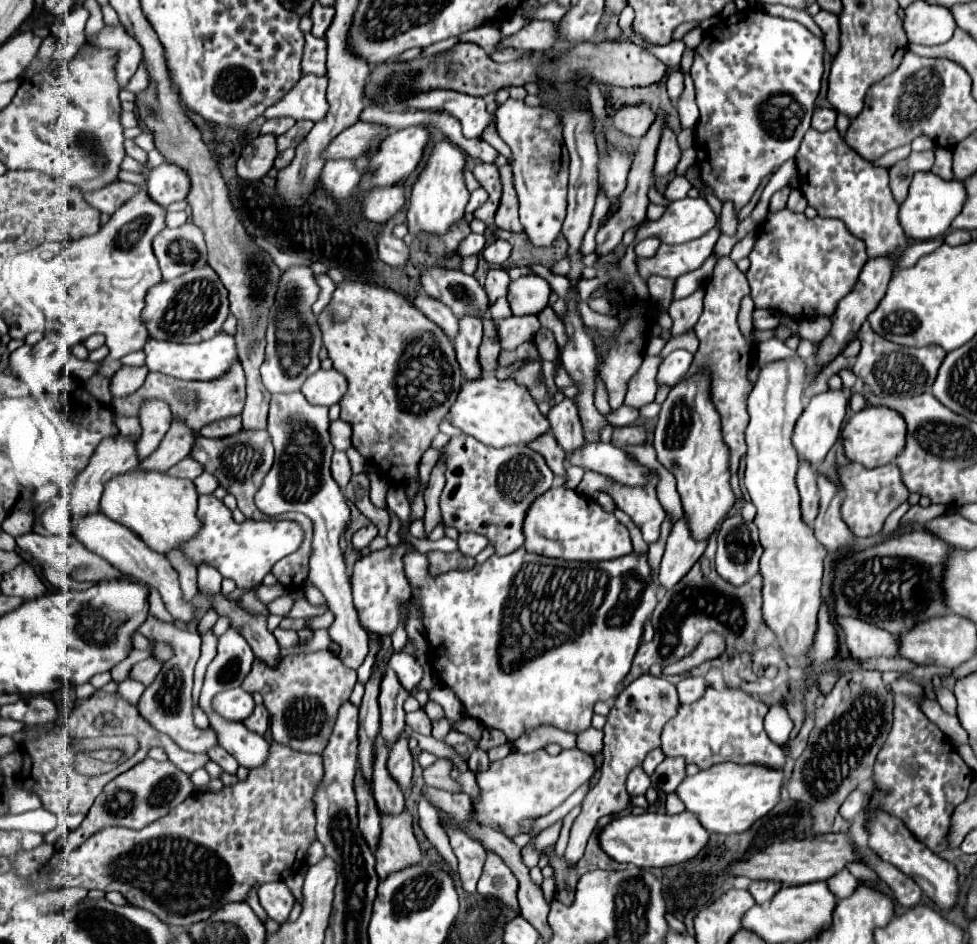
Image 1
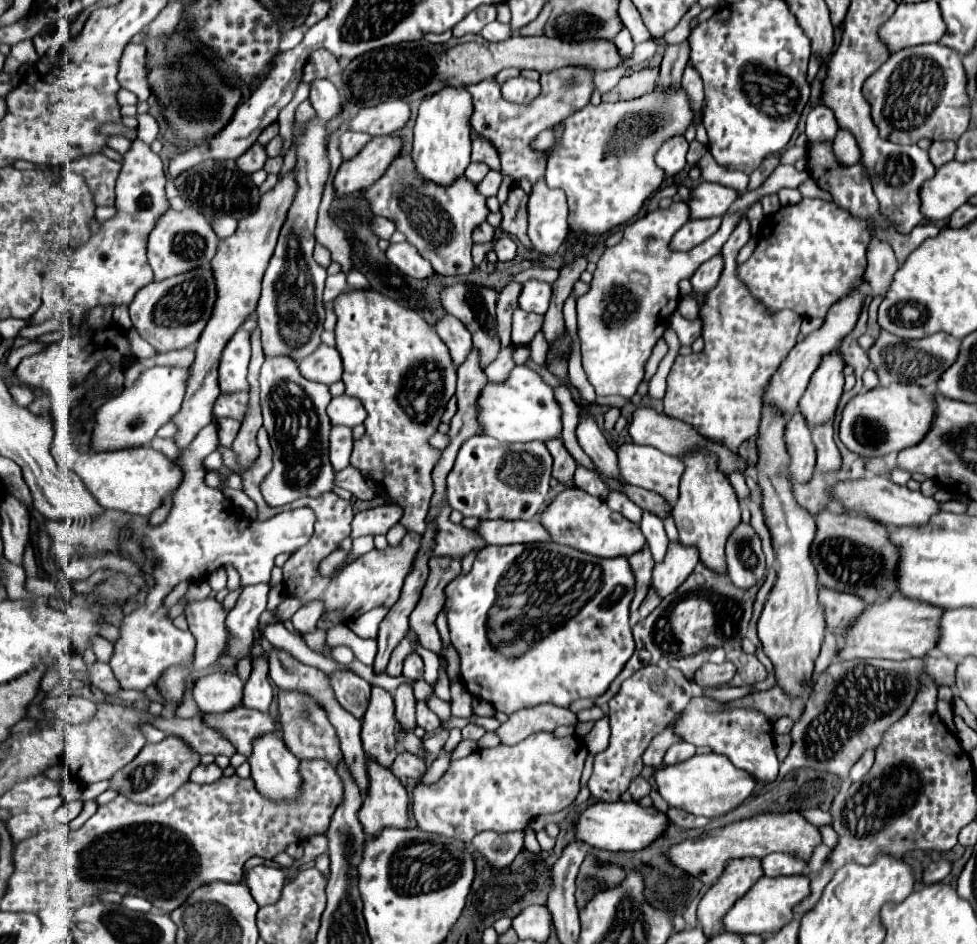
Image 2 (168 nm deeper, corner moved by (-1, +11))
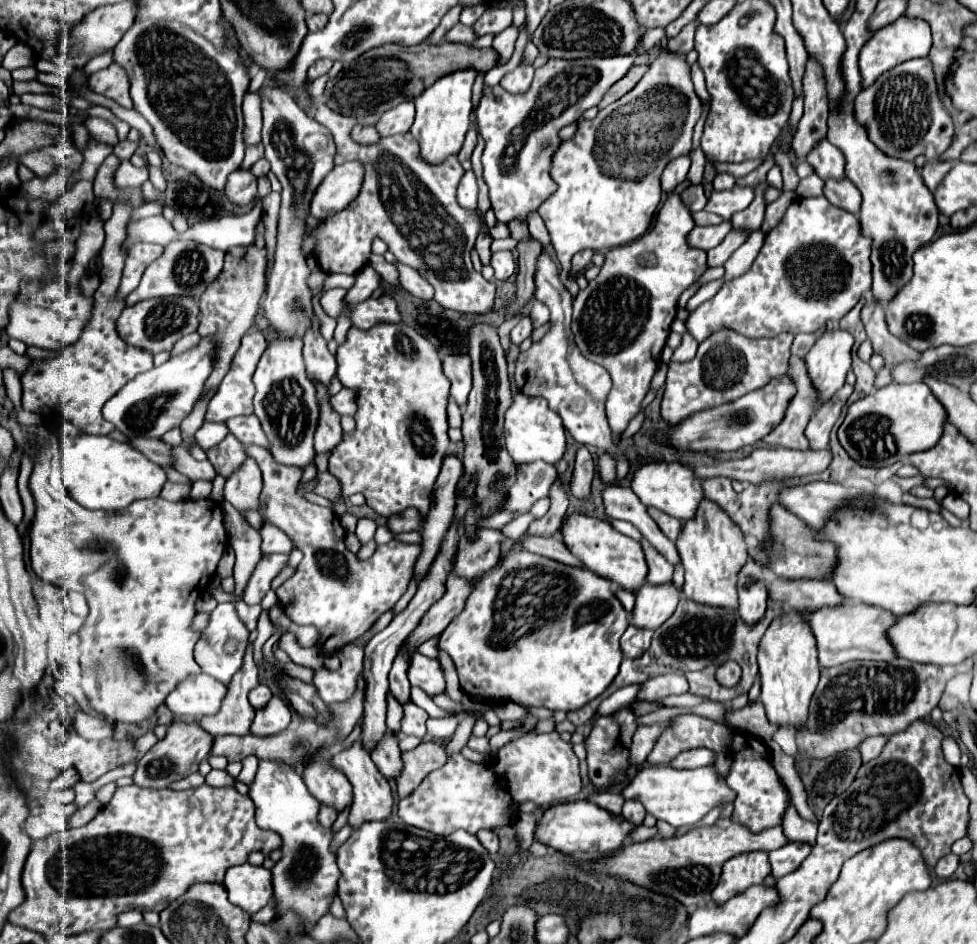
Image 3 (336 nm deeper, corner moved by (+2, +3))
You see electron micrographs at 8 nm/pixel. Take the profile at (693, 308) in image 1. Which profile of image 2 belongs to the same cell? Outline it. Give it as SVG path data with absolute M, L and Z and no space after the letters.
M717 253L715 257L711 257L709 261L701 263L699 269L695 271L695 275L689 279L693 289L703 293L703 291L711 291L715 287L715 283L719 281L721 277L721 271L723 271L723 255Z

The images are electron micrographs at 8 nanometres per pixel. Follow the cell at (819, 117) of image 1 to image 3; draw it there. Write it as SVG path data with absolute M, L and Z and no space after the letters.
M820 141L820 145L816 145L816 149L812 149L812 153L808 153L806 161L814 167L816 175L820 175L824 181L834 177L834 179L842 179L844 177L844 157L842 151L836 149L830 141Z

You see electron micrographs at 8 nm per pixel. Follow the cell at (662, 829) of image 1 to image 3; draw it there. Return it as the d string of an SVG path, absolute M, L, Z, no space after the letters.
M572 801L562 805L552 805L544 811L544 817L538 821L536 837L538 841L562 851L562 853L600 853L608 855L626 845L630 833L636 829L630 821L624 821L622 815L614 815L596 803L590 801Z

